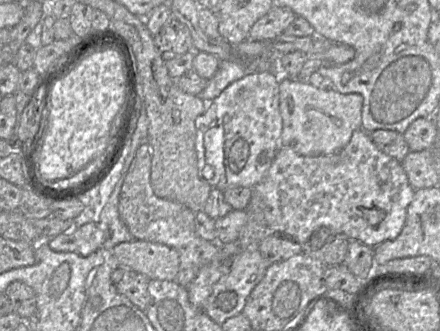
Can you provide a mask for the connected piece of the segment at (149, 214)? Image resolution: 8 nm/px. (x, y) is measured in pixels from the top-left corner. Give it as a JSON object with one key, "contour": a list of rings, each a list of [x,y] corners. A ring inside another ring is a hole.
{"contour":[[[145,142],[137,150],[122,184],[118,204],[119,216],[135,239],[164,244],[177,250],[180,265],[176,282],[187,288],[200,269],[211,262],[222,244],[207,241],[196,233],[196,214],[188,207],[158,197],[151,186],[150,175],[151,147]]]}

